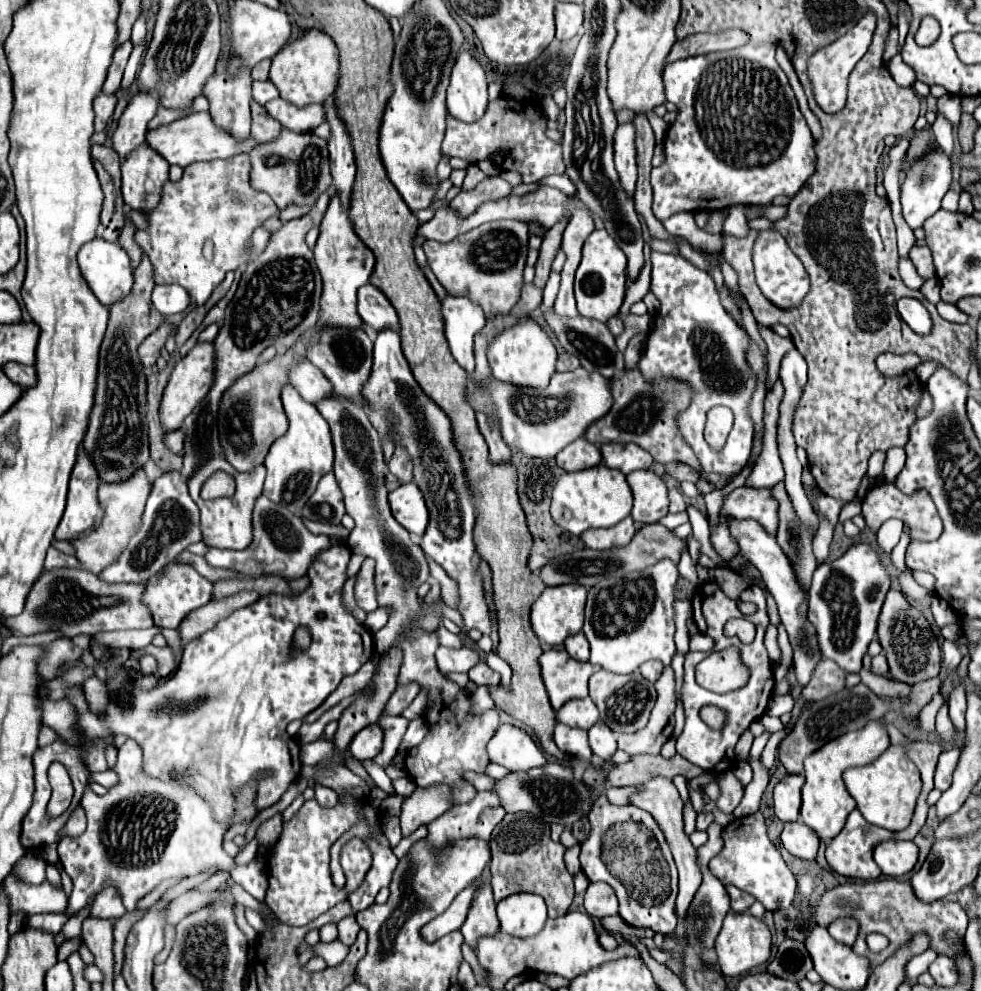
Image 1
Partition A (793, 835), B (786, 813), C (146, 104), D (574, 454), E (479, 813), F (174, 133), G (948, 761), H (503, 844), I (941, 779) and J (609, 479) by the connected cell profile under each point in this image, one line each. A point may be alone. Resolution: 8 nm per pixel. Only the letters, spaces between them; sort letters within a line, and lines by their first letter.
A
B
C
D
E
F
G I
H
J

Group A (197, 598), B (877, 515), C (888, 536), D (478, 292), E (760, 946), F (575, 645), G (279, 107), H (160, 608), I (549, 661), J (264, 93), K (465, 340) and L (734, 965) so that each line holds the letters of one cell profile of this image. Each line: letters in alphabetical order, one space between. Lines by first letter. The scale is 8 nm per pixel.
A H
B
C
D
E L
F
G
I
J
K

